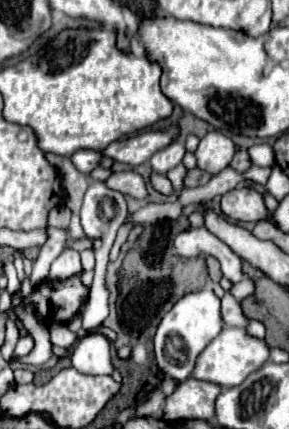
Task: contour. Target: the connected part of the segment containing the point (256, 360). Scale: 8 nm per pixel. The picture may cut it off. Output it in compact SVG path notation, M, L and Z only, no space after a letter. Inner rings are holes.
M226 326L220 332L220 336L216 340L212 340L212 344L208 344L208 348L204 348L204 352L198 356L192 376L198 378L198 380L206 380L206 382L218 384L220 388L234 388L248 374L252 374L264 362L268 362L268 358L270 358L270 352L268 352L268 344L264 340L258 340L258 338L250 336L246 332L246 328Z

